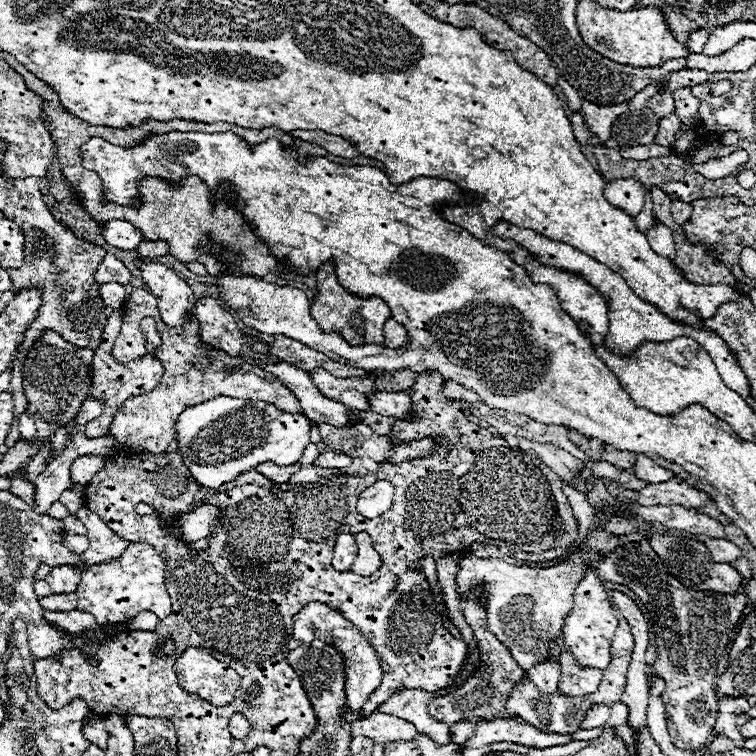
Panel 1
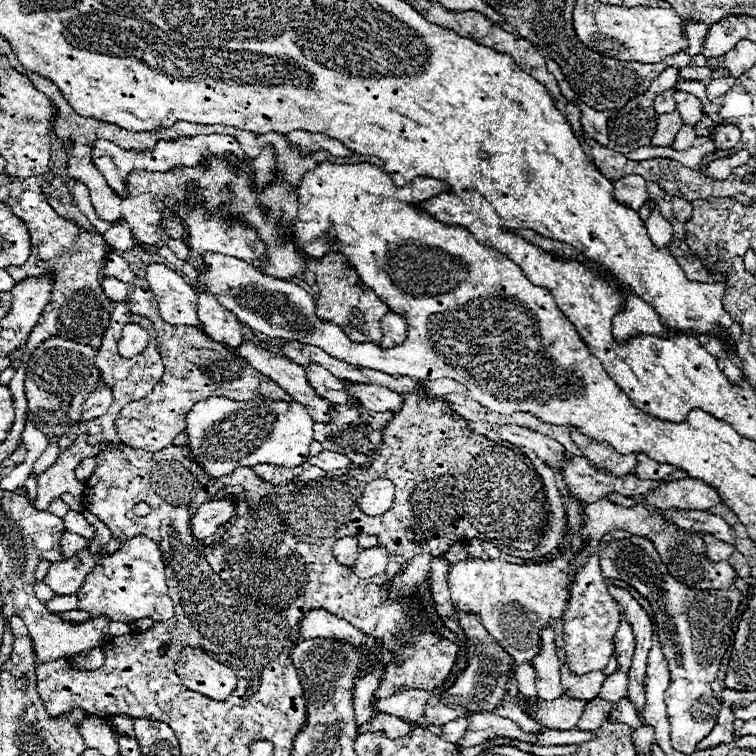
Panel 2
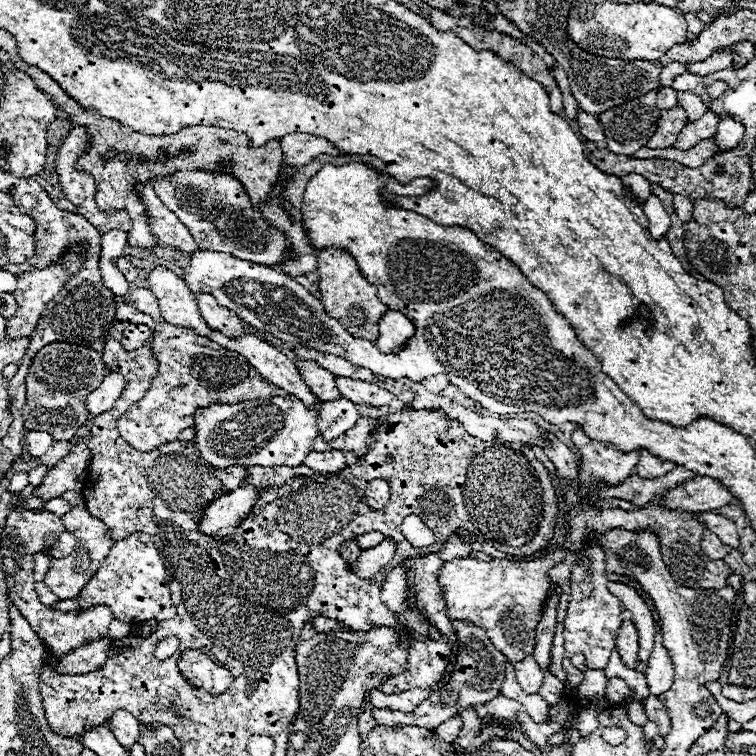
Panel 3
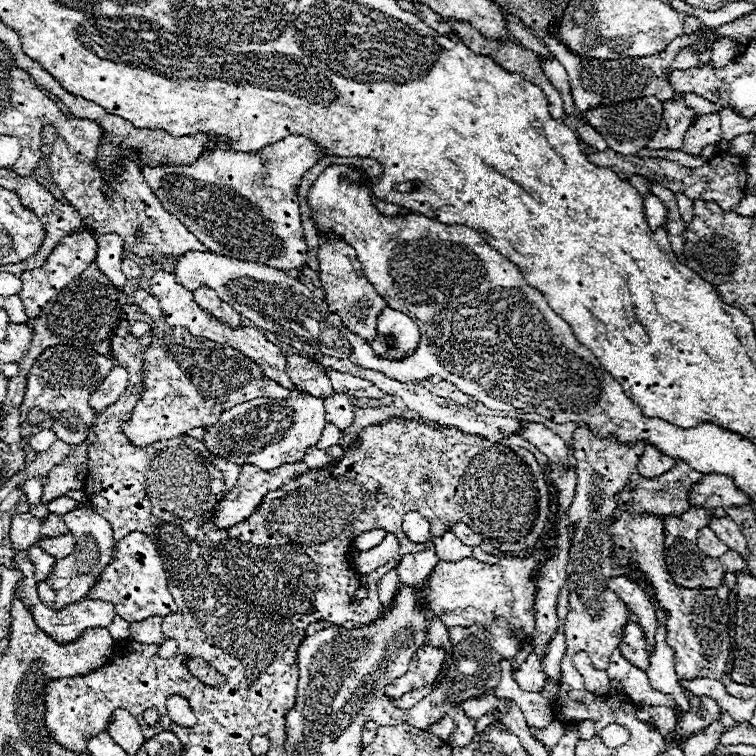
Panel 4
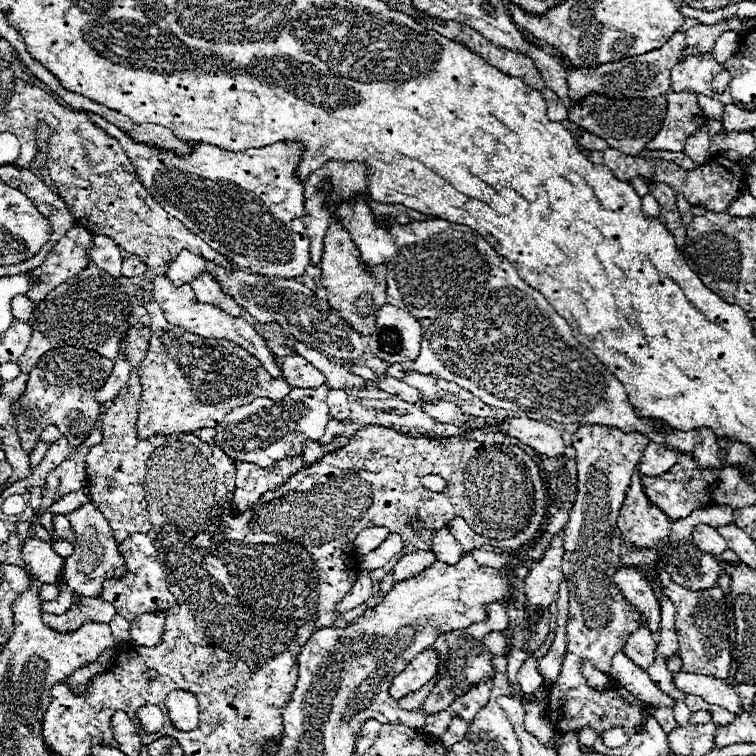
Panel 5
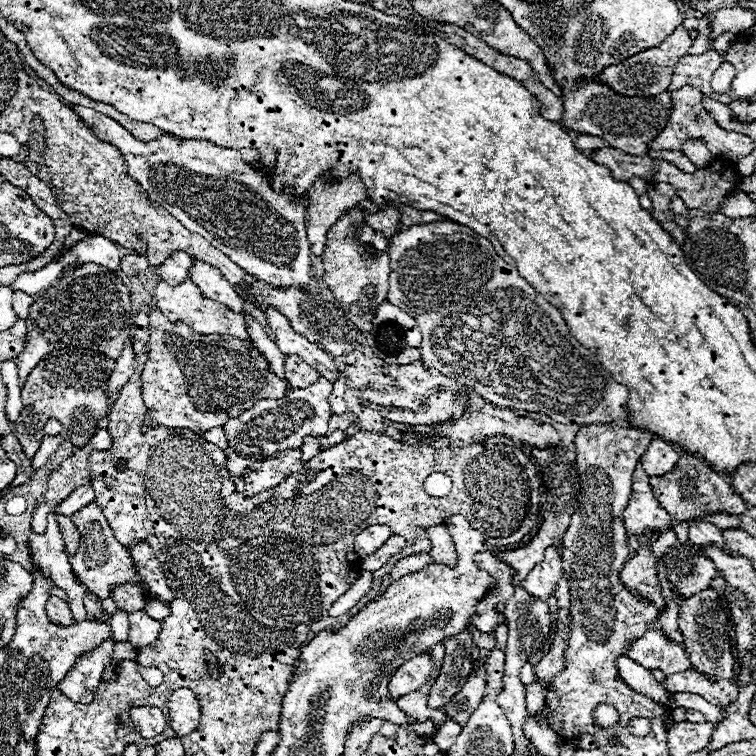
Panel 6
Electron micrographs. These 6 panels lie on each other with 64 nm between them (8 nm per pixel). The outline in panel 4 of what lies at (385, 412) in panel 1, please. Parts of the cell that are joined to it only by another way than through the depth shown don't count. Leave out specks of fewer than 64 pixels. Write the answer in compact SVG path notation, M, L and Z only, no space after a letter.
M312 358L312 362L316 362L328 374L328 378L332 380L332 388L336 392L344 392L348 396L358 396L358 398L360 396L370 396L370 398L382 398L384 396L384 392L380 388L376 388L372 382L368 382L364 378L354 378L352 374L344 374L338 370L328 370L314 358Z

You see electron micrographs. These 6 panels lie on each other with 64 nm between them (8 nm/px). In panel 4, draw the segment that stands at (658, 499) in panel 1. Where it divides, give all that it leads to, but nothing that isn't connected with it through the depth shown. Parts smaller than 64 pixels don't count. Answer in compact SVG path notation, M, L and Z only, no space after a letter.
M708 474L690 492L694 508L734 508L750 504L750 496L738 490L734 480L726 474Z

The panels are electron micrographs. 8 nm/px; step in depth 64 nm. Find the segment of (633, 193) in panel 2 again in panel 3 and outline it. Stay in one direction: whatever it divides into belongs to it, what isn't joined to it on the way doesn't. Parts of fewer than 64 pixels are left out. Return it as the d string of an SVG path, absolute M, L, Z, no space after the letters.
M628 174L622 178L622 182L626 182L626 186L634 186L634 194L638 194L640 202L646 202L650 196L650 182L640 176L640 174Z

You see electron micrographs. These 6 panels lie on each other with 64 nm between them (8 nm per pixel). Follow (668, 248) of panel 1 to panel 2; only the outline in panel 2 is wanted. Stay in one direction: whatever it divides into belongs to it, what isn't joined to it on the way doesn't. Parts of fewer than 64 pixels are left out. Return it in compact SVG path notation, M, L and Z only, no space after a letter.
M648 200L648 204L650 204L650 216L646 220L648 236L650 236L656 247L669 247L673 233L672 228L670 228L670 222L666 218L662 218L662 214L660 214L660 210L658 210L654 200Z

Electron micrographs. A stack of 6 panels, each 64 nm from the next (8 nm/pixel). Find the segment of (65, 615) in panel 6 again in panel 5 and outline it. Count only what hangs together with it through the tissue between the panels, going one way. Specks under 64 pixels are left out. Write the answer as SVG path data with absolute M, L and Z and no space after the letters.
M88 502L82 508L66 514L66 518L70 518L70 524L74 526L76 542L73 544L64 538L59 538L59 540L54 540L53 543L53 549L59 556L68 557L66 558L66 570L64 570L64 580L66 582L58 586L60 590L52 584L42 586L42 600L50 600L50 602L44 602L42 608L44 608L44 612L56 614L56 616L62 616L70 610L70 606L74 602L74 592L80 594L80 596L100 598L102 596L102 586L108 578L112 578L112 576L124 578L126 576L126 562L124 562L124 558L118 550L118 542L112 536L112 528L110 528L108 520L104 518L104 514L92 502Z

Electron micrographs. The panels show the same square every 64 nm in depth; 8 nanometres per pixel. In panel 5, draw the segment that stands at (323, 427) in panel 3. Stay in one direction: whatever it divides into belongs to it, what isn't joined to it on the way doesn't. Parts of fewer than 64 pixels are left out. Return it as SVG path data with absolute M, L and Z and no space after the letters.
M332 390L328 394L328 406L332 408L330 410L332 418L336 418L336 420L348 418L348 394L344 390Z

